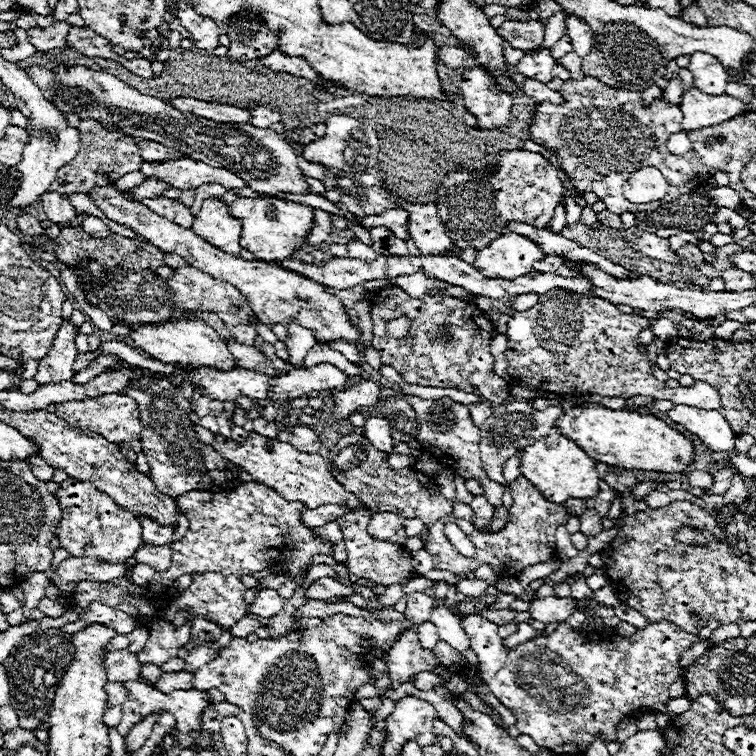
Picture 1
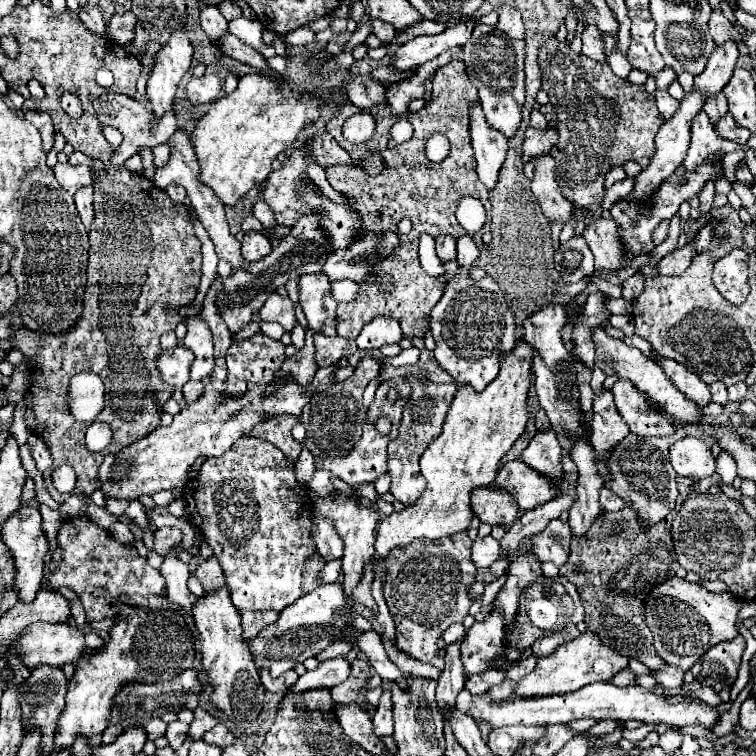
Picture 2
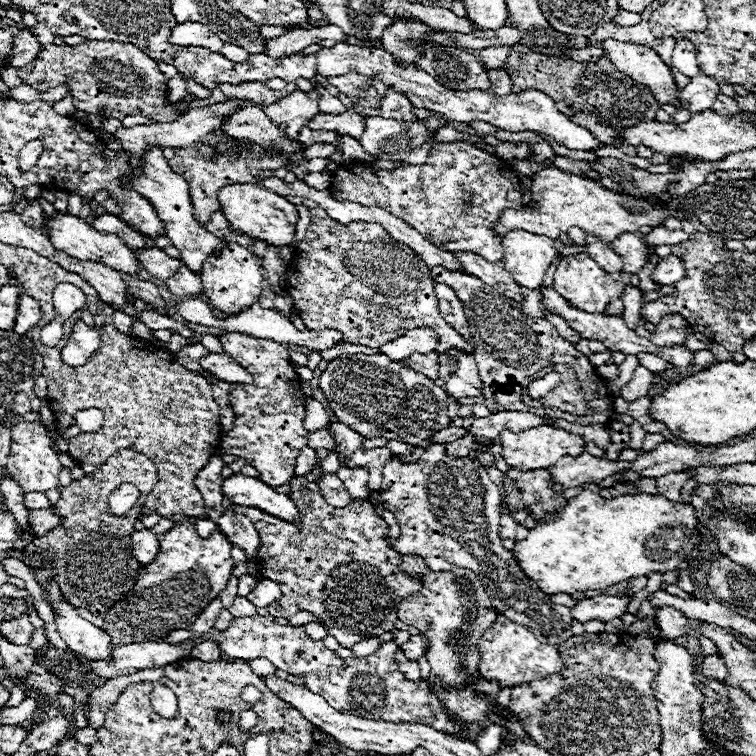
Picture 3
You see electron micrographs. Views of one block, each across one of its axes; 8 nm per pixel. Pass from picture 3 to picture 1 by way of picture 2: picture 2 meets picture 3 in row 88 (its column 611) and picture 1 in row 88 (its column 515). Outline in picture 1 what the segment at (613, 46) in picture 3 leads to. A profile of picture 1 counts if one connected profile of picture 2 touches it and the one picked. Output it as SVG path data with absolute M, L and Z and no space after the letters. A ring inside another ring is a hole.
M698 88L686 90L684 100L680 102L680 110L684 114L682 128L684 130L700 130L706 126L722 124L734 116L746 112L744 104L732 96L710 96Z

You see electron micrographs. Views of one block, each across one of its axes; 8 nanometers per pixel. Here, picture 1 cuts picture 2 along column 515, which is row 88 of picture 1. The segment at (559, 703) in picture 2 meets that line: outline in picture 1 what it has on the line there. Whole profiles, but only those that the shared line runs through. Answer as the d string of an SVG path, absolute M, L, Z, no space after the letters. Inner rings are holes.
M704 52L692 54L688 70L694 74L696 88L700 88L712 96L724 94L724 88L728 84L728 72L714 56L704 54Z

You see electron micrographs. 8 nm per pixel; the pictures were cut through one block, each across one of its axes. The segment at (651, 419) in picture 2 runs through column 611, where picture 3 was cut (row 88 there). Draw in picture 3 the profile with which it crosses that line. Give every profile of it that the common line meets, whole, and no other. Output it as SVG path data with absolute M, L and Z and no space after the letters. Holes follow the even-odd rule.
M388 88L388 94L384 96L382 104L380 104L380 116L384 118L396 118L396 120L404 120L404 122L412 122L416 116L412 114L412 104L404 94L394 92L392 88Z

